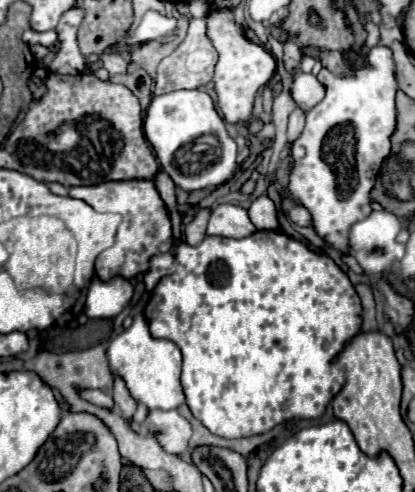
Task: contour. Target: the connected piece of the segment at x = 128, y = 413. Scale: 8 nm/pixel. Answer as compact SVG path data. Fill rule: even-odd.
M114 380L114 392L112 392L112 396L114 396L114 402L116 402L118 410L122 412L122 418L126 422L130 422L132 416L134 416L134 412L136 412L136 400L132 400L132 396L128 396L128 390L124 388L122 380Z

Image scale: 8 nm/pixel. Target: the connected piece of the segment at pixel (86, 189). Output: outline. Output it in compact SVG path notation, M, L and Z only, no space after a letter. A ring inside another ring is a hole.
M128 180L128 182L108 182L98 186L76 186L68 190L70 198L84 200L96 212L116 212L122 216L112 248L104 250L96 258L96 276L108 280L108 276L136 276L148 270L148 262L158 252L168 252L174 244L172 224L166 214L164 202L150 180Z

